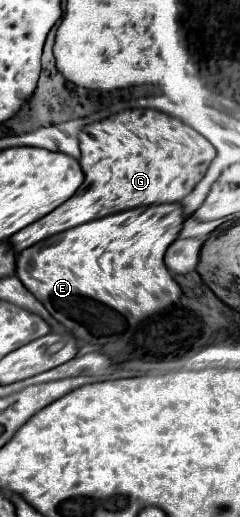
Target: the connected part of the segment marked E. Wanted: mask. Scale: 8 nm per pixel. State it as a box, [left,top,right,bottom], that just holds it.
[17,204,185,344]

